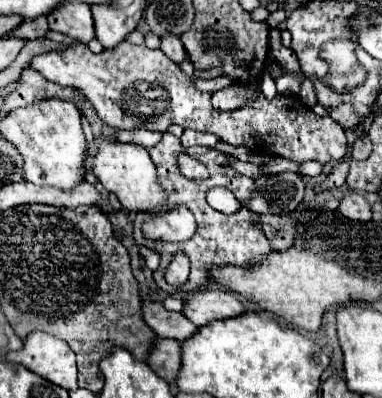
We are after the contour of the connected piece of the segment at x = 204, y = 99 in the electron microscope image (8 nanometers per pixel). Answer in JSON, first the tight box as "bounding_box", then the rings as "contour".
{"bounding_box":[30,41,346,165],"contour":[[[122,41],[114,49],[94,55],[88,45],[70,45],[62,51],[50,51],[32,57],[30,67],[42,73],[48,81],[62,87],[76,87],[94,105],[100,119],[116,129],[152,129],[166,131],[172,123],[182,129],[194,129],[216,135],[220,141],[234,147],[248,147],[260,155],[276,155],[296,163],[318,161],[322,165],[340,161],[346,151],[346,133],[334,125],[330,117],[320,117],[310,111],[298,97],[276,95],[272,101],[262,93],[244,107],[234,111],[218,111],[212,107],[212,93],[198,91],[180,67],[160,51],[146,45],[132,45]]]}

